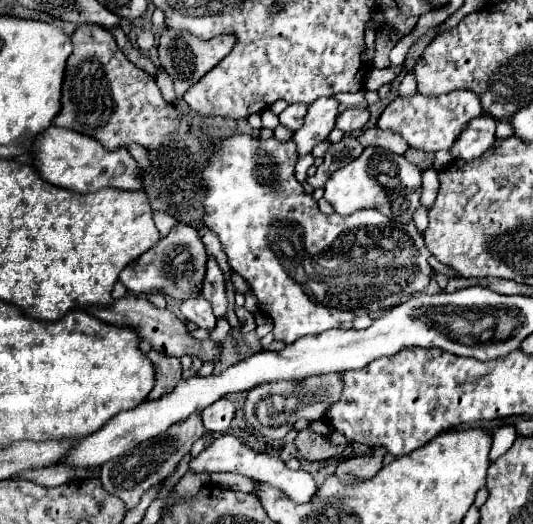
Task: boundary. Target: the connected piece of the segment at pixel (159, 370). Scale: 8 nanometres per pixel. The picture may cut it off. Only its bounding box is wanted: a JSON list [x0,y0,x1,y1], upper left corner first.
[146,352,182,400]

